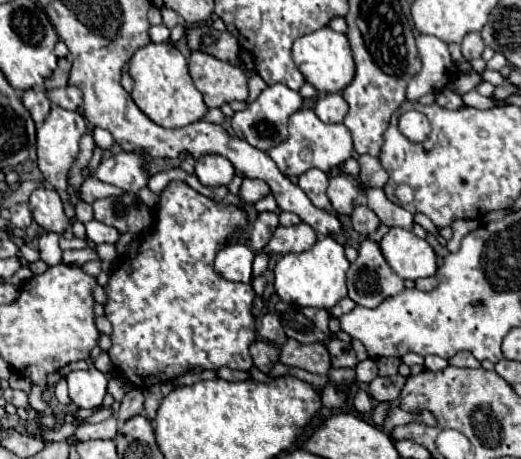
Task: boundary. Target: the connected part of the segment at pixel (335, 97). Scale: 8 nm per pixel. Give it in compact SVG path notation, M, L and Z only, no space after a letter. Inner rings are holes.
M324 94L318 98L314 112L322 122L342 122L348 112L348 102L342 94Z

